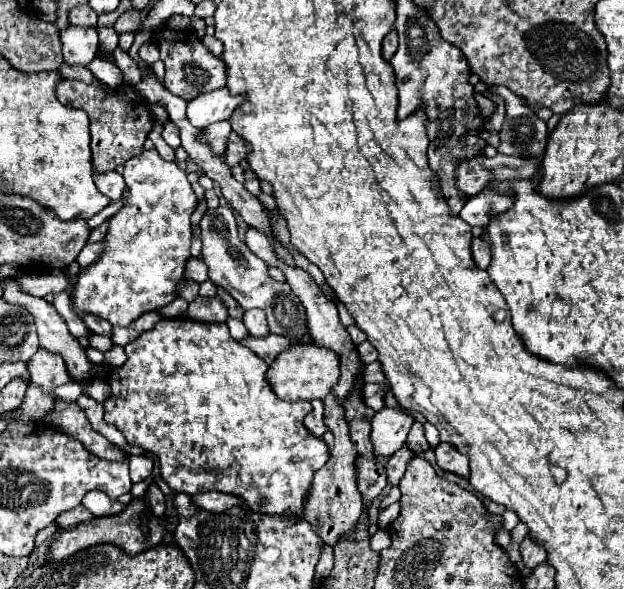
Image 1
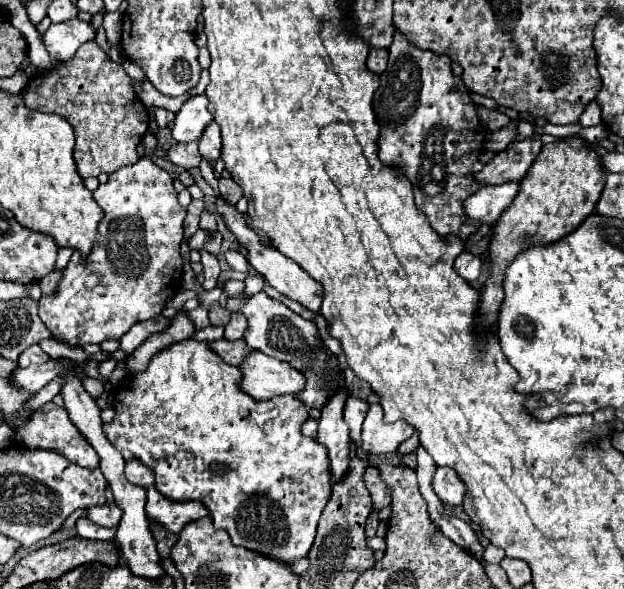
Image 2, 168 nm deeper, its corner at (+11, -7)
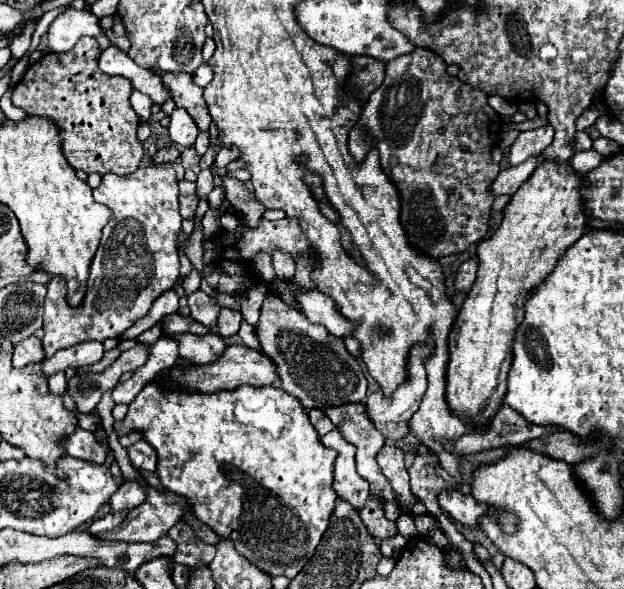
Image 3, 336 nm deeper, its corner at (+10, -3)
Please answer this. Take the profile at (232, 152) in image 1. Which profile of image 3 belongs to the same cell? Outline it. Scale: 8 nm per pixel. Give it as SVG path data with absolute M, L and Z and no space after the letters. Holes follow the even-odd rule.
M163 75L163 85L167 87L171 99L177 103L177 107L183 107L189 111L189 115L195 119L197 127L201 131L209 129L211 115L205 107L203 89L193 83L191 75Z

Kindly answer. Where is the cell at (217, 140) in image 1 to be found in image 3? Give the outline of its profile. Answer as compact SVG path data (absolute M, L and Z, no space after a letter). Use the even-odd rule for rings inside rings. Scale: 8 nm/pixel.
M167 145L167 147L161 147L161 149L159 149L159 151L153 155L153 163L155 163L155 165L173 163L177 157L179 157L179 151L177 151L177 147L173 147L173 145Z

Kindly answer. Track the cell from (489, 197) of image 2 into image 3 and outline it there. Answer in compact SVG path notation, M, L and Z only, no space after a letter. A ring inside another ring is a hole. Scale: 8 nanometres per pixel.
M533 157L533 159L525 161L525 163L519 163L519 165L513 165L513 167L501 171L497 175L495 183L491 185L491 193L495 197L499 197L499 195L513 195L531 177L531 173L535 171L537 163L539 163L539 159Z

